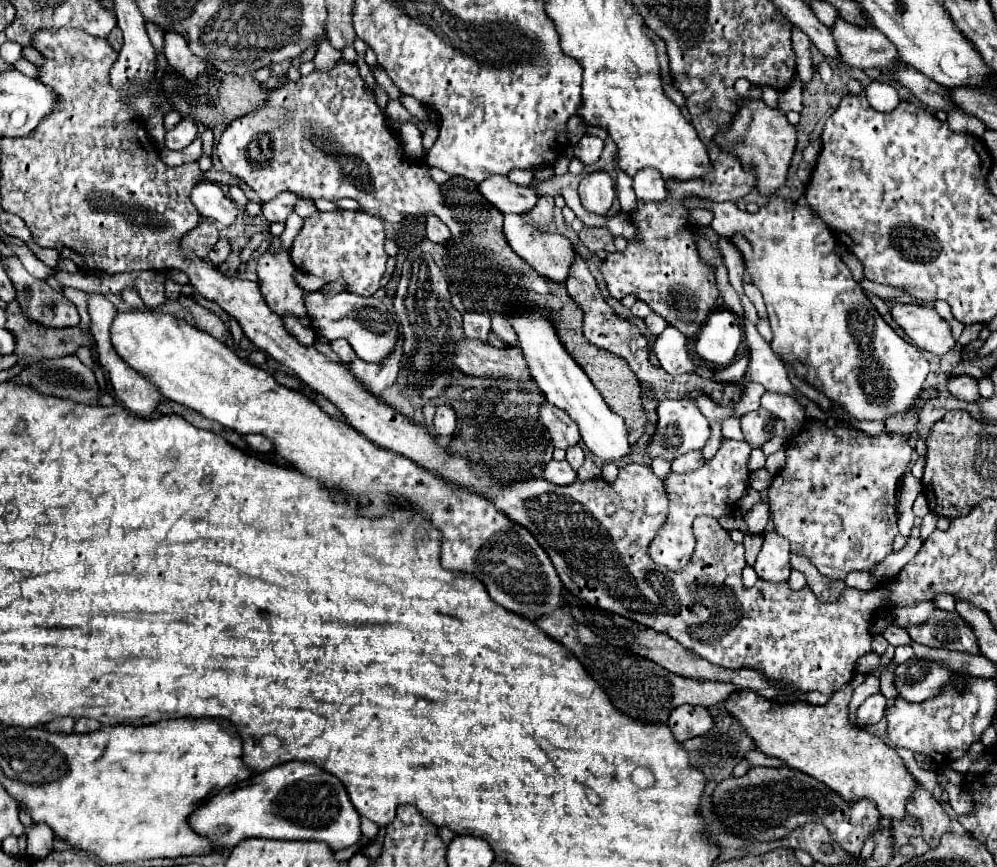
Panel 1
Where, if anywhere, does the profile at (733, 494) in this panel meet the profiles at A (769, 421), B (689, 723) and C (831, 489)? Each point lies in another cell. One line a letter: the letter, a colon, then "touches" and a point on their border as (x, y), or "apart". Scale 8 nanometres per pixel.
A: touches (748, 444)
B: apart
C: apart

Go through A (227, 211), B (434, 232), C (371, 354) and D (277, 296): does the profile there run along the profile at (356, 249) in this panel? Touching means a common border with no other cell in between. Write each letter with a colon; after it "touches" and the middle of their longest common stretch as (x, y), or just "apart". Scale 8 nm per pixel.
A: apart
B: apart
C: touches (359, 294)
D: touches (291, 261)

